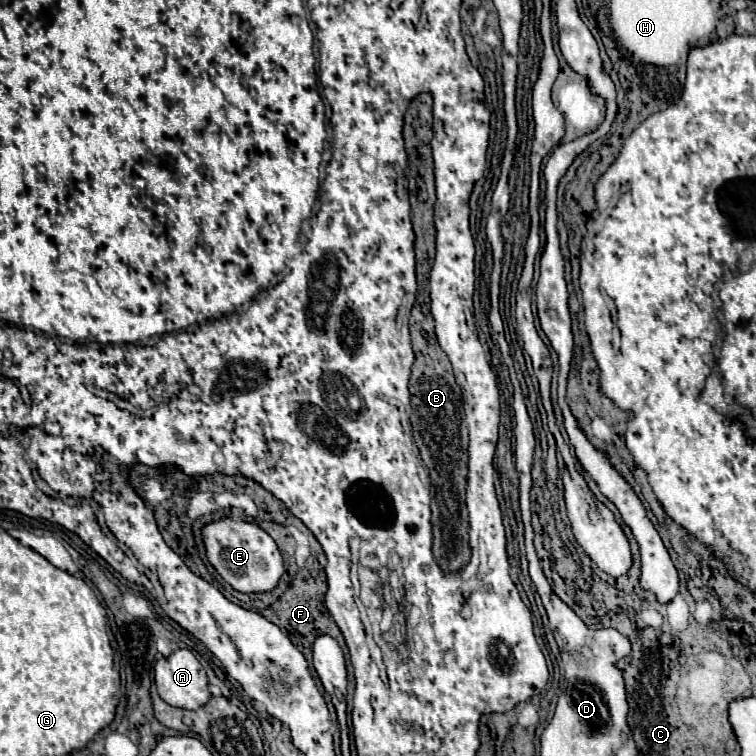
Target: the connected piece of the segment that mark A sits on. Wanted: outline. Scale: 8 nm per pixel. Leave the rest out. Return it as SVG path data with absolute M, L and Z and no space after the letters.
M179 648L155 664L155 684L159 696L177 708L197 710L211 698L205 668L187 648Z

